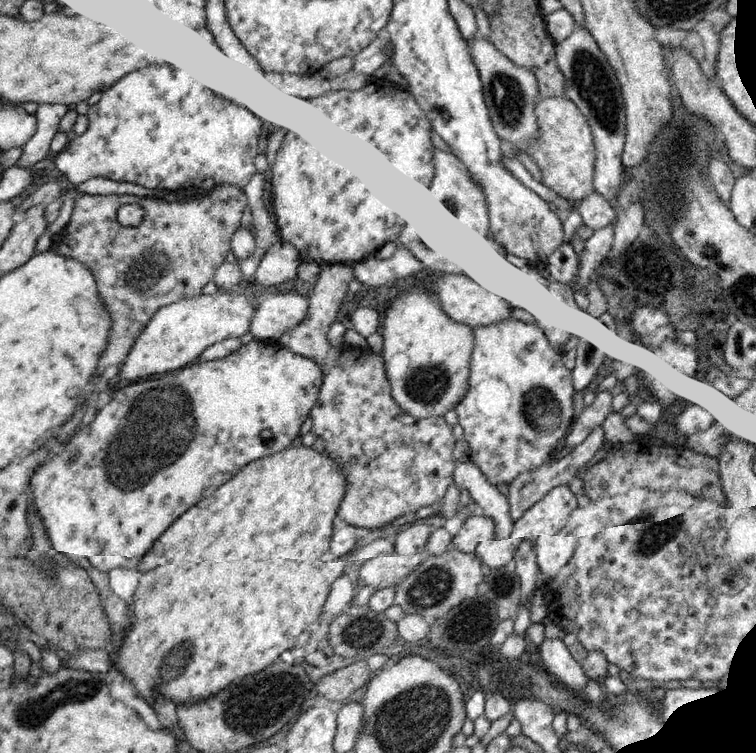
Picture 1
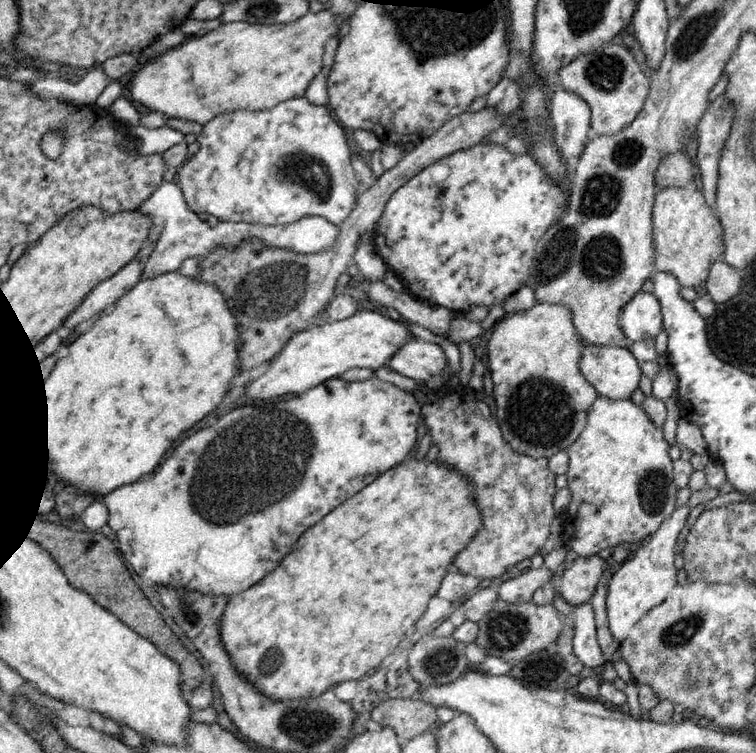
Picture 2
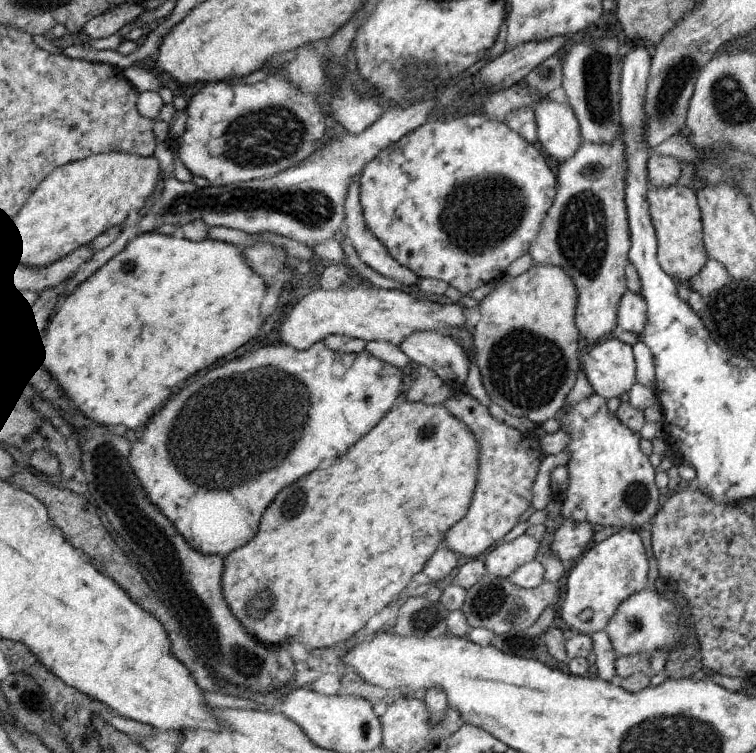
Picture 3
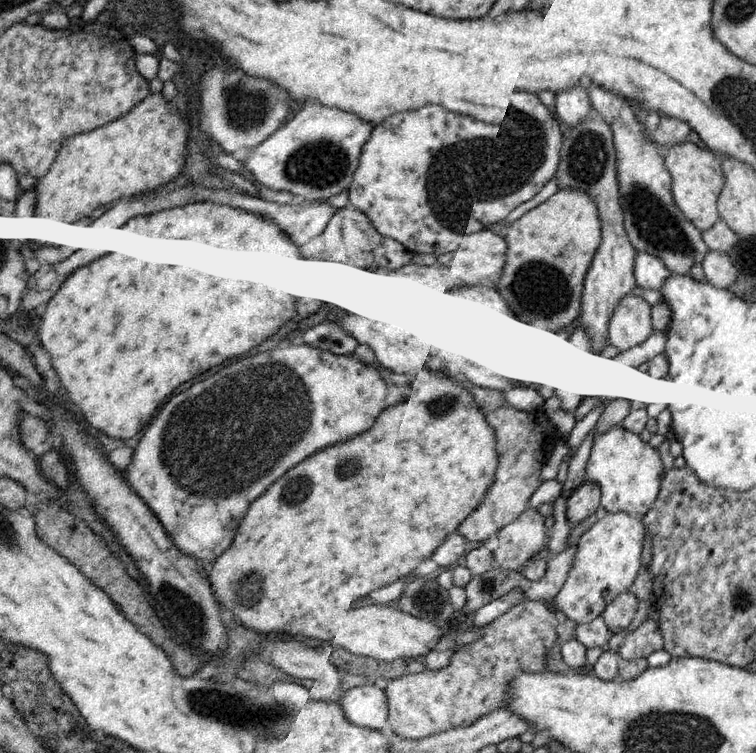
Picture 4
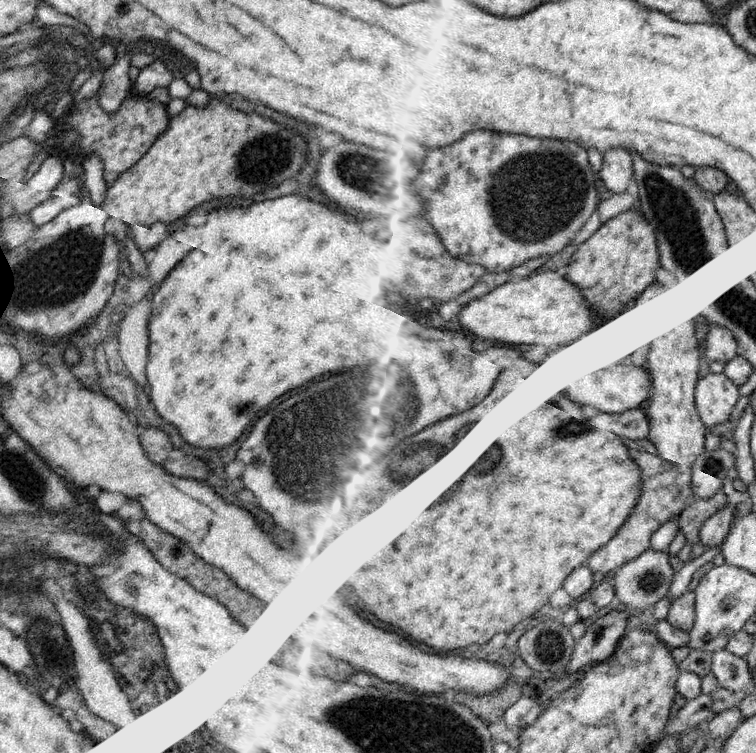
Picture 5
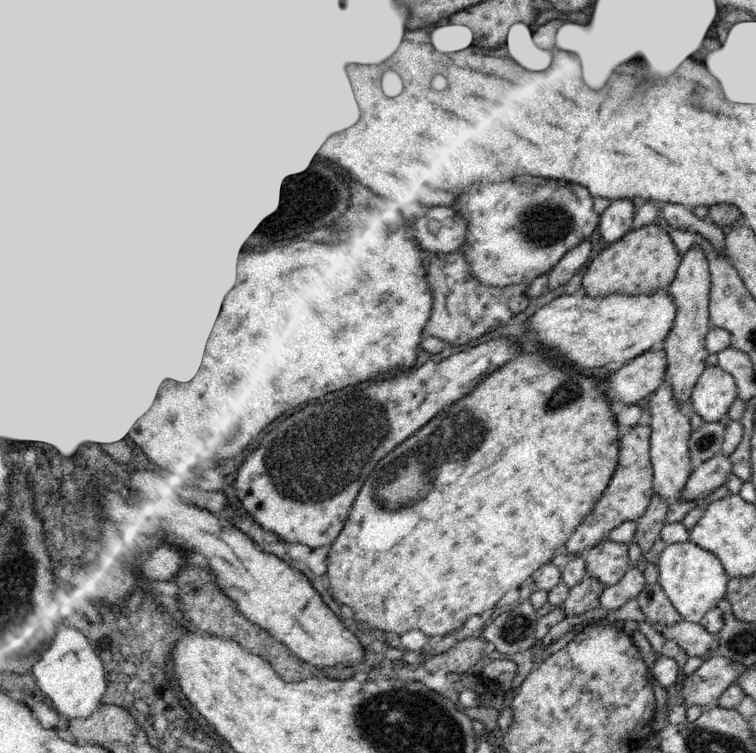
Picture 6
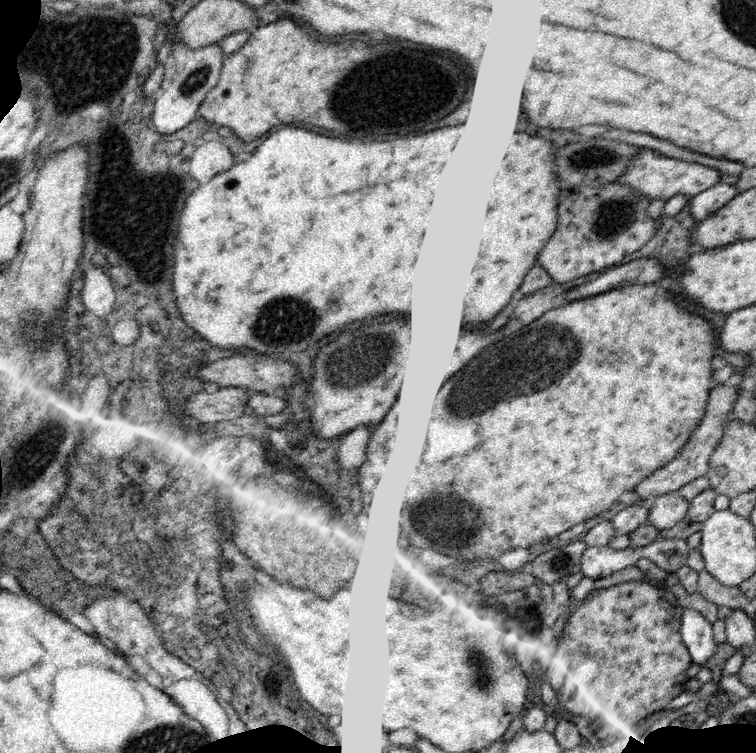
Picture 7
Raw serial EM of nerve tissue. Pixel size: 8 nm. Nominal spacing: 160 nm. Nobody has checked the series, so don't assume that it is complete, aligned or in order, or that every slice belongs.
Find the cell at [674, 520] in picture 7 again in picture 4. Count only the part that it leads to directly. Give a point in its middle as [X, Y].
[514, 547]

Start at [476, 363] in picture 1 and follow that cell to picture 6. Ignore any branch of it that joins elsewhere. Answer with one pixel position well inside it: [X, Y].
[731, 528]

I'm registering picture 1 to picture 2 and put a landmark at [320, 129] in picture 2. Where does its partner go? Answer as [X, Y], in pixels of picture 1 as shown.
[209, 94]

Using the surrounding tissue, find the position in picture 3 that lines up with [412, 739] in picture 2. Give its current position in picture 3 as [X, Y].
[371, 709]

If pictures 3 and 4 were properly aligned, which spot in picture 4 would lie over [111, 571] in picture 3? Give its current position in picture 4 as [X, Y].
[79, 590]

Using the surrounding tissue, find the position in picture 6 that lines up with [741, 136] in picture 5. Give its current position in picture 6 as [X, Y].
[729, 161]

